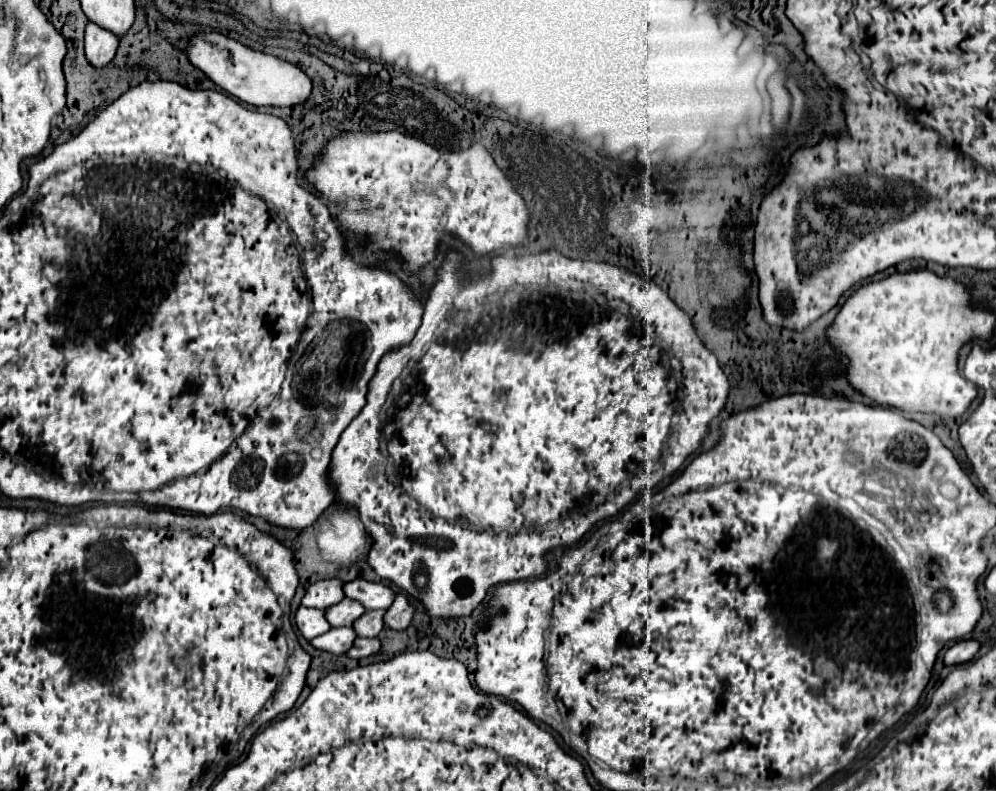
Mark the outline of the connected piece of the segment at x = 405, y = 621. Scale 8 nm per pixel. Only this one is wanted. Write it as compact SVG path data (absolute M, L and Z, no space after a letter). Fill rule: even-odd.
M398 593L394 603L390 605L390 609L386 609L384 613L384 621L386 621L386 627L394 629L394 631L402 631L410 625L410 619L412 619L412 613L414 609L410 607L406 595Z

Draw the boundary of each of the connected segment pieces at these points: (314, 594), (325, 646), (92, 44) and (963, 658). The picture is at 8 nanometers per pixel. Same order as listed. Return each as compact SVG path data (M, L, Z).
M326 579L326 581L316 581L314 585L310 585L306 589L302 605L314 607L314 609L328 609L330 605L336 605L342 599L344 599L342 581L340 579Z
M338 627L338 629L330 629L330 631L314 637L310 641L310 645L316 649L334 653L334 655L342 655L350 649L354 639L356 639L356 633L352 627Z
M88 23L86 27L86 59L90 61L92 67L102 69L106 67L118 49L118 37L112 35L110 31Z
M962 639L952 643L944 653L944 665L960 665L968 663L980 649L980 643L976 639Z

